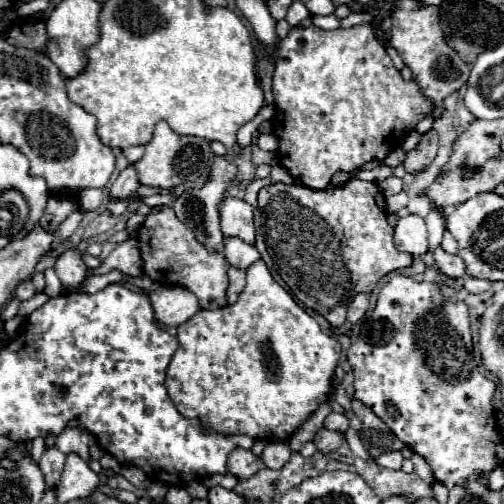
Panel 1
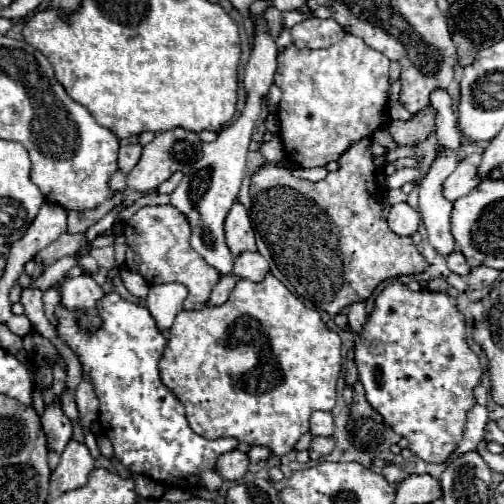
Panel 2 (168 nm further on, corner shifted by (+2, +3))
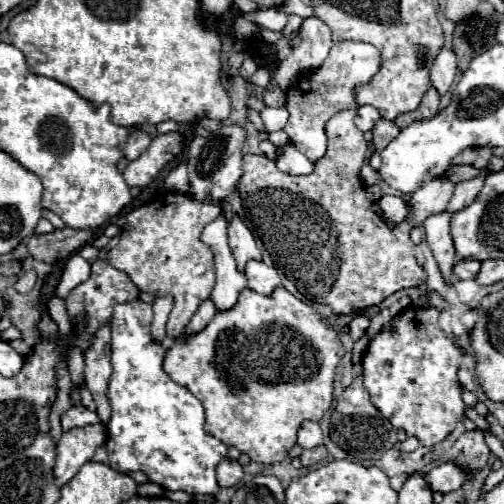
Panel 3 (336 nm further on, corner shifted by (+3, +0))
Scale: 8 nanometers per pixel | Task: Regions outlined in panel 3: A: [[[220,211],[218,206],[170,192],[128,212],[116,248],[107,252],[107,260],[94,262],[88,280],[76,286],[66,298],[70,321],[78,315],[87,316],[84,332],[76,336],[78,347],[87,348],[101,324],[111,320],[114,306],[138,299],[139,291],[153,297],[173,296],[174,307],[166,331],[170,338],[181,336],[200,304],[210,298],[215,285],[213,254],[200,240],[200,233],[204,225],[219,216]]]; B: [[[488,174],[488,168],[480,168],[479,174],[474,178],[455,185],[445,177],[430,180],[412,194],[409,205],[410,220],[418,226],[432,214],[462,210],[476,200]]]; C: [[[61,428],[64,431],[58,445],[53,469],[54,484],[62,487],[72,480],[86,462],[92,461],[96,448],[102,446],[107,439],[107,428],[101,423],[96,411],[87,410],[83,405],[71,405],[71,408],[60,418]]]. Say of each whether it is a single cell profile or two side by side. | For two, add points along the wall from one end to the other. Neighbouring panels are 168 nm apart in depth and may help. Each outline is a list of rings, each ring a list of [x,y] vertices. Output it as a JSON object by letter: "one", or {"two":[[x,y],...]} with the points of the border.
{"A":{"two":[[107,260],[113,267],[123,271],[139,290]]},"B":{"two":[[455,185],[445,207],[446,210]]},"C":{"two":[[101,423],[72,427],[64,432]]}}

